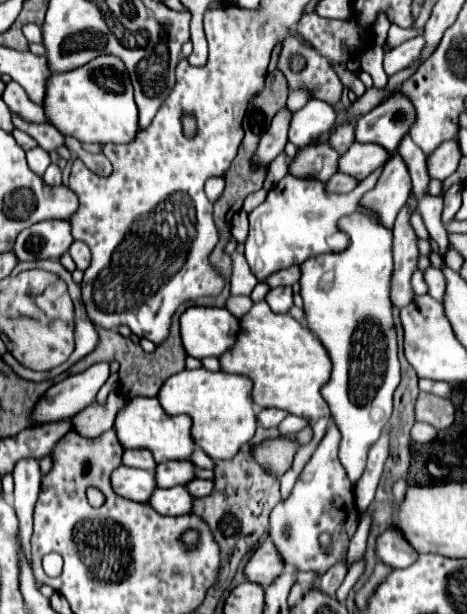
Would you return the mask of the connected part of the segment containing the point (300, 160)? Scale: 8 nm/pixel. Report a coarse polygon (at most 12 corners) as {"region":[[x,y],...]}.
{"region":[[324,143],[298,149],[288,173],[326,183],[340,155]]}

